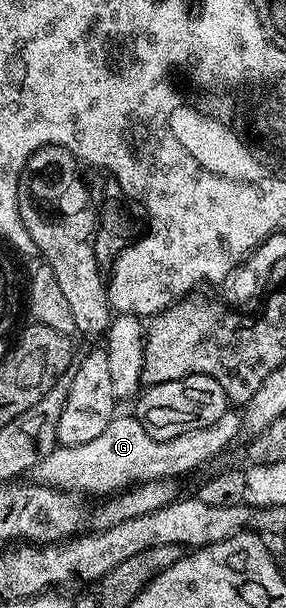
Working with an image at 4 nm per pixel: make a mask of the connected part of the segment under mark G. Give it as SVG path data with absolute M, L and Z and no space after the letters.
M235 411L224 412L215 424L178 434L169 440L151 436L135 415L117 415L108 423L106 430L94 438L94 442L57 446L35 464L30 476L35 483L45 484L48 488L59 488L73 494L89 492L92 496L100 495L100 498L117 493L133 482L177 478L210 463L236 435L241 435L242 416Z

